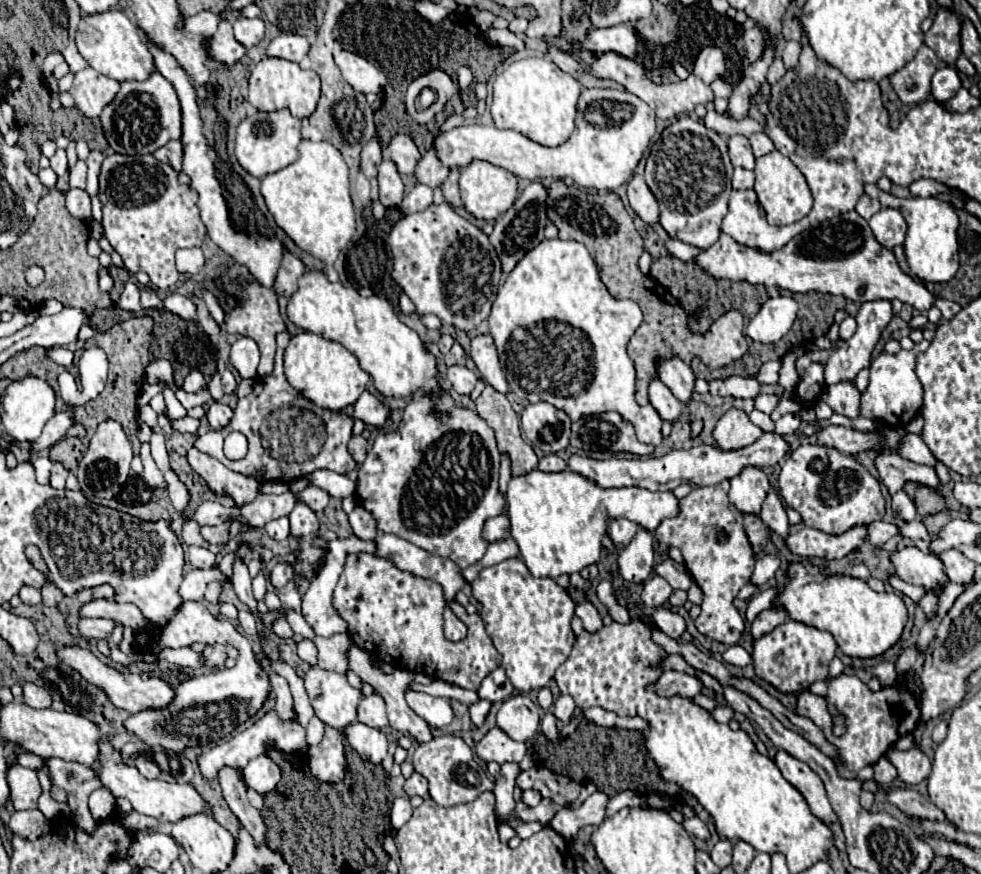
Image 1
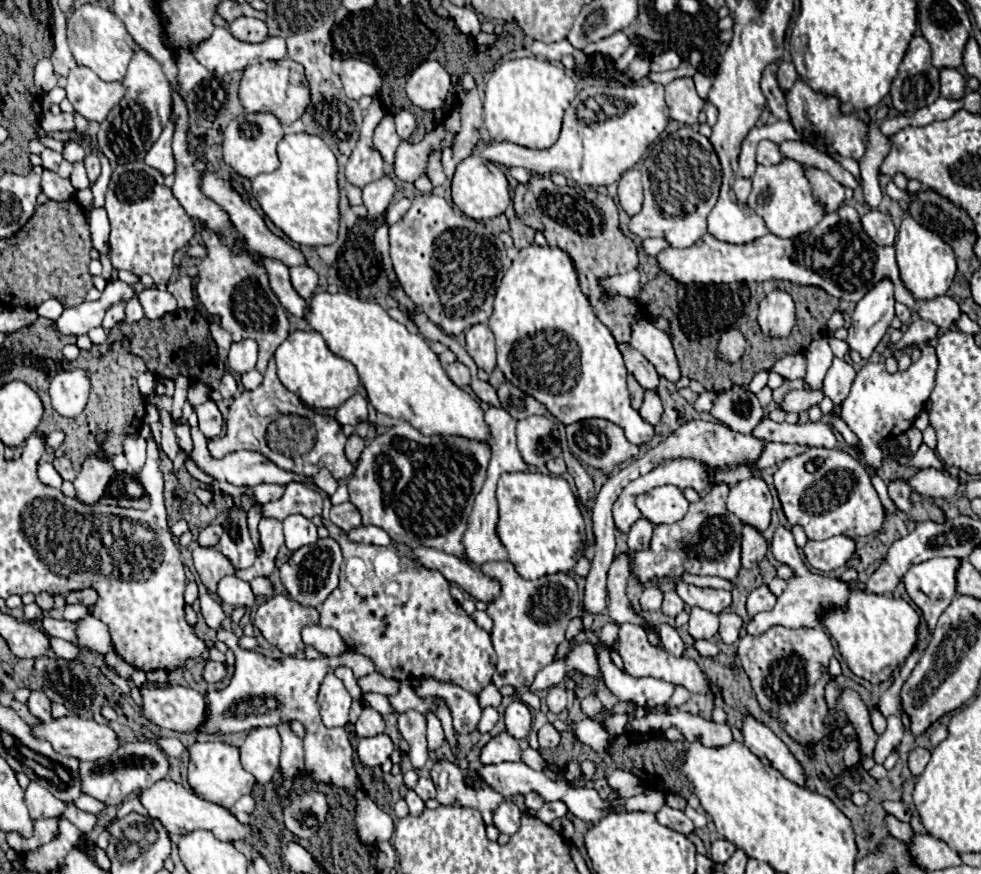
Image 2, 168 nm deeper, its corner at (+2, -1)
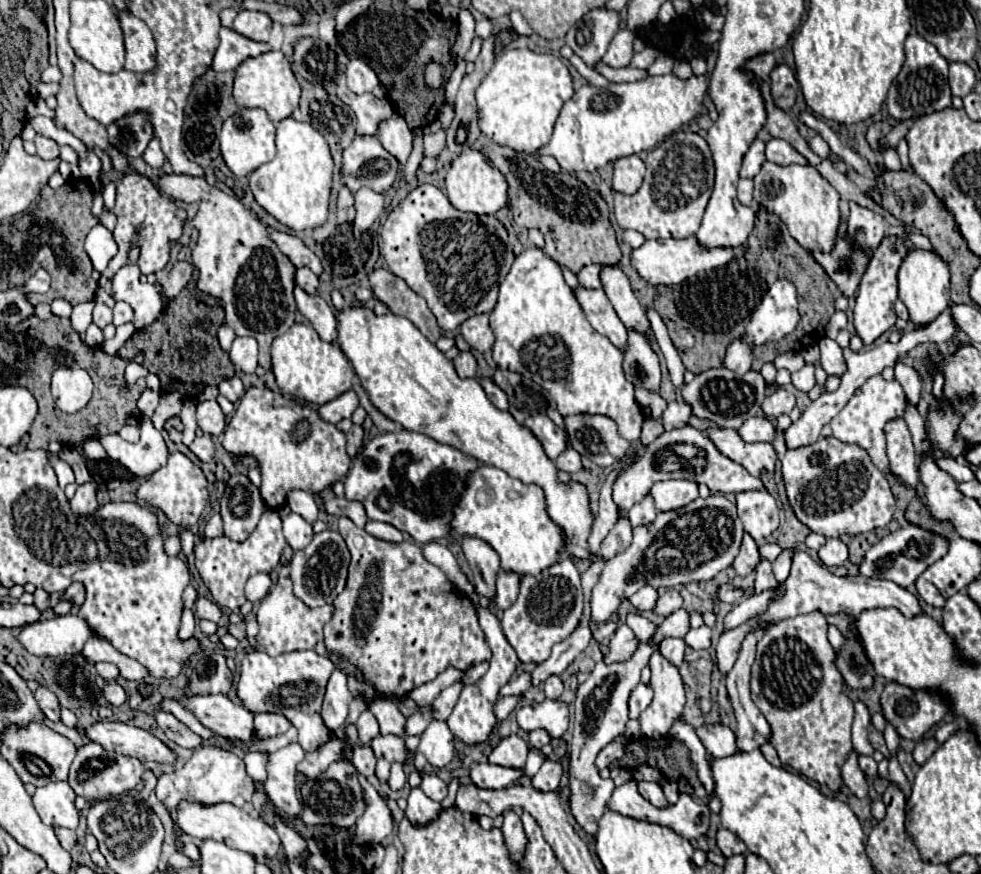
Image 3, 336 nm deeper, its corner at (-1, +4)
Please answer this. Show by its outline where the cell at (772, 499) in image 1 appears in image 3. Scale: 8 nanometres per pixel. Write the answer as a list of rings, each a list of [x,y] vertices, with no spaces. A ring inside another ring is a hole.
[[[793,549],[793,565],[791,565],[791,575],[787,577],[787,581],[783,583],[783,595],[781,597],[773,597],[769,601],[769,607],[765,613],[755,615],[751,619],[747,619],[745,623],[741,623],[735,629],[729,629],[721,635],[719,643],[717,643],[717,667],[723,675],[727,675],[741,651],[741,643],[747,637],[747,633],[759,629],[759,627],[769,627],[781,619],[789,619],[789,617],[797,617],[797,615],[805,615],[805,613],[813,613],[813,611],[821,611],[823,615],[837,615],[837,613],[845,613],[845,615],[857,615],[865,609],[873,609],[873,607],[895,607],[899,609],[903,615],[913,617],[917,613],[921,613],[921,607],[917,603],[917,599],[903,587],[895,585],[893,581],[887,579],[869,579],[863,575],[847,575],[847,577],[837,577],[833,575],[829,569],[825,569],[821,563],[813,561],[805,551]]]

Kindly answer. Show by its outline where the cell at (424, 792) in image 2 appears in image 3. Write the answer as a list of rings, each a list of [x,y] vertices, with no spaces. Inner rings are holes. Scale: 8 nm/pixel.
[[[423,775],[421,789],[433,801],[443,801],[447,795],[447,785],[437,775]]]

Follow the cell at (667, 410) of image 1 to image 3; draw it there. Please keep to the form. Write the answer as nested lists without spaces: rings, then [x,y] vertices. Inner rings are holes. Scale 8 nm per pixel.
[[[577,289],[575,291],[589,323],[609,341],[619,347],[621,351],[627,351],[627,327],[623,321],[615,315],[615,309],[611,307],[611,301],[607,299],[605,291],[601,289]]]

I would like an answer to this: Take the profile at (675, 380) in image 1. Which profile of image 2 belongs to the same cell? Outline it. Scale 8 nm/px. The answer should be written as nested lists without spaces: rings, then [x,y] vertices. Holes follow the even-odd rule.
[[[642,312],[632,324],[630,344],[656,368],[660,376],[668,378],[670,382],[676,382],[680,378],[678,360],[668,334],[656,328]]]

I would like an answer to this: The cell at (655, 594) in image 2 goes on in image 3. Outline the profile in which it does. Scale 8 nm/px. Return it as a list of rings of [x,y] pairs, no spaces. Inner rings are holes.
[[[643,587],[643,589],[639,589],[635,595],[631,595],[629,601],[633,603],[633,607],[635,607],[637,611],[649,611],[649,609],[655,607],[657,597],[659,597],[659,593],[657,593],[655,587]]]

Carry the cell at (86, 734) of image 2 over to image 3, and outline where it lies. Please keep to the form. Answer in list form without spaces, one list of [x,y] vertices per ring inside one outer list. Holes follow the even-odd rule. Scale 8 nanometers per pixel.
[[[99,721],[85,729],[85,737],[99,743],[107,751],[137,757],[141,761],[159,761],[165,765],[175,763],[175,755],[149,731],[125,725],[121,721]]]

